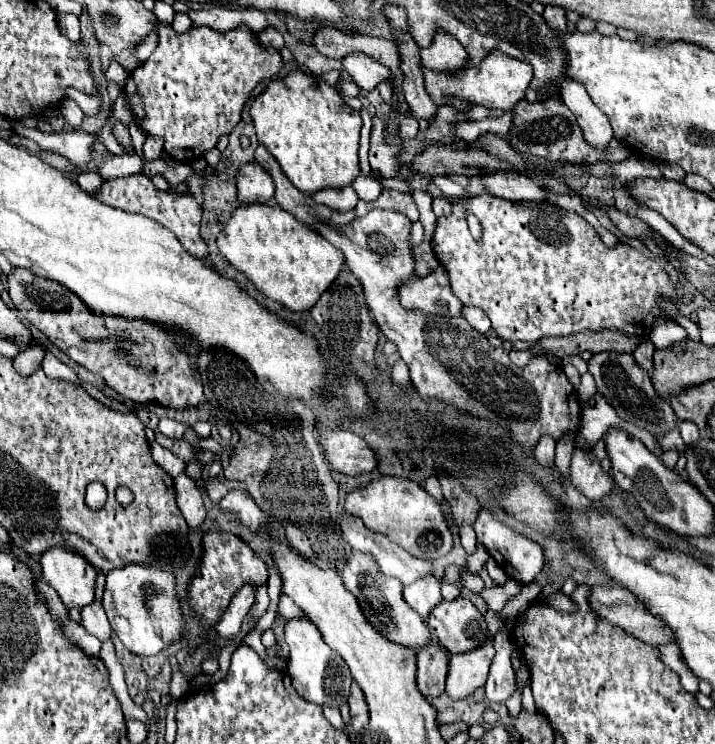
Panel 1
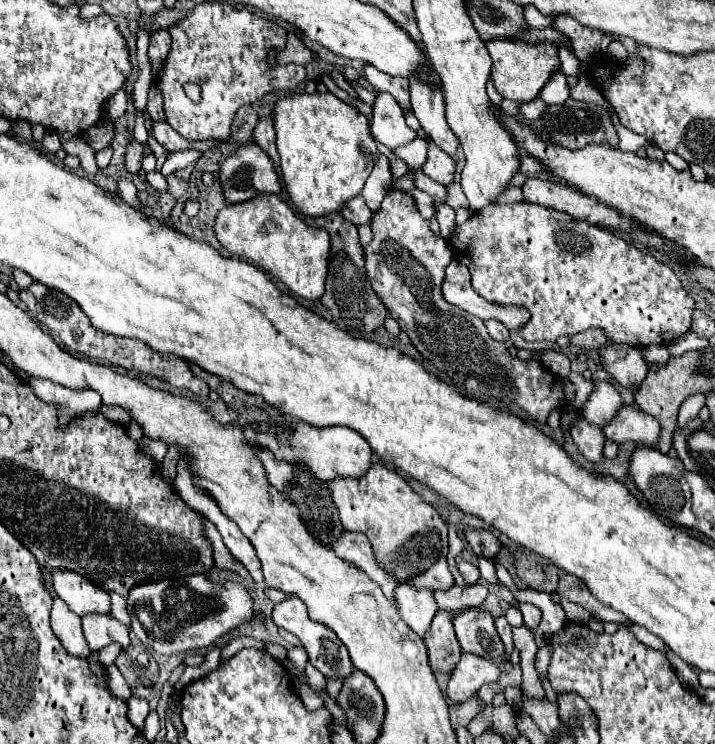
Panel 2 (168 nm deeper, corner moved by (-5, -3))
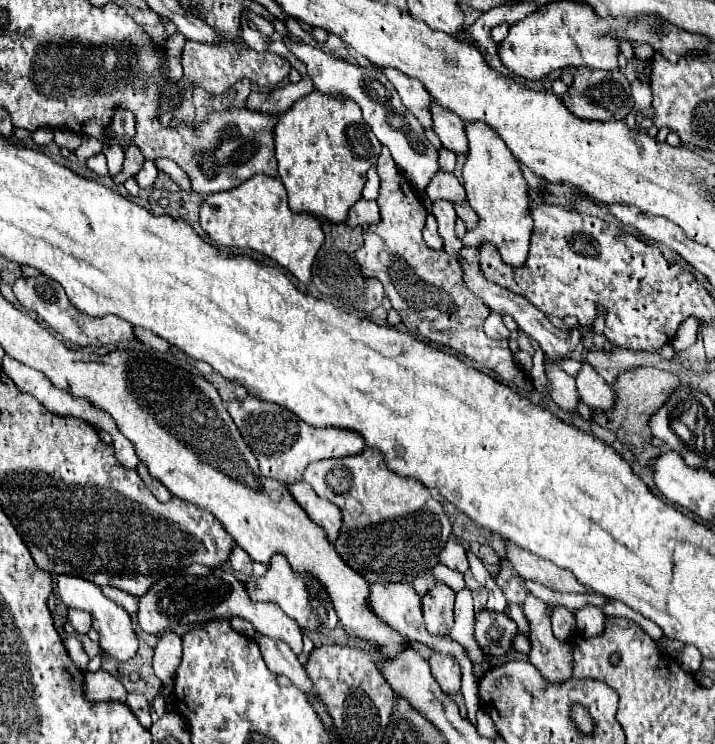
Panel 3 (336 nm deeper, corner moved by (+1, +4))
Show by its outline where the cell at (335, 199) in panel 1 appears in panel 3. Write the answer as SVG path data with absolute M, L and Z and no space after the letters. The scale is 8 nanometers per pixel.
M358 200L352 208L350 208L350 216L348 216L348 226L364 226L364 224L378 224L380 222L380 210L376 200Z

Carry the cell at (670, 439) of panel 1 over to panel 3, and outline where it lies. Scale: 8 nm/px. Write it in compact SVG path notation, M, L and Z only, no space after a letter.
M584 364L574 380L576 380L578 396L582 398L584 404L588 404L590 408L598 408L598 410L612 408L612 404L614 404L612 390L590 364Z

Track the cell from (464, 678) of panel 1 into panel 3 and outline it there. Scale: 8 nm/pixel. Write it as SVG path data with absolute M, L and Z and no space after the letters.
M432 652L428 658L432 674L436 682L440 684L442 692L448 696L454 696L460 692L460 666L454 656L442 654L442 652Z

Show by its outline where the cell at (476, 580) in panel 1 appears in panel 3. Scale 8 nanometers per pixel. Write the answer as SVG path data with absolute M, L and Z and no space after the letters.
M450 538L444 546L444 550L440 552L440 562L444 566L448 566L450 570L456 570L456 572L466 572L468 570L468 560L466 560L466 550L460 542L456 542L454 538Z

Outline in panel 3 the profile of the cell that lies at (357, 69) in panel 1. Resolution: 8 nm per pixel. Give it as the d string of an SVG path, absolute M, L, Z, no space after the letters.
M384 68L384 74L396 86L404 106L420 120L420 124L424 128L432 128L432 114L430 114L432 98L428 94L428 90L422 86L422 82L418 82L416 78L410 78L406 74L400 74L394 68Z

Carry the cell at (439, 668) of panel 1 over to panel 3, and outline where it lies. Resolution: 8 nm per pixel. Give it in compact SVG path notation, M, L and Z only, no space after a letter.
M436 582L422 596L422 614L426 630L434 636L446 636L454 626L454 590L444 582Z

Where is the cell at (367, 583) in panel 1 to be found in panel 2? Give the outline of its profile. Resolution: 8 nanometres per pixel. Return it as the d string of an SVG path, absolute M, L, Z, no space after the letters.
M346 531L334 543L334 553L338 557L342 557L344 561L350 561L352 565L356 565L368 577L372 577L372 581L376 581L380 585L380 589L384 589L384 595L388 597L388 601L392 601L392 605L396 605L394 591L396 591L396 585L400 585L400 581L396 581L396 577L392 577L392 573L388 573L386 569L382 569L378 565L376 557L372 553L372 547L362 533L348 533Z

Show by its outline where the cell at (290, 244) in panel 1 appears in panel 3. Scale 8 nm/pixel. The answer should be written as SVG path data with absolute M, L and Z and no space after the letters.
M266 174L254 176L234 190L202 196L200 226L218 246L256 250L284 266L304 284L310 282L314 256L324 242L320 220L310 214L290 212L286 188L278 178L266 178Z

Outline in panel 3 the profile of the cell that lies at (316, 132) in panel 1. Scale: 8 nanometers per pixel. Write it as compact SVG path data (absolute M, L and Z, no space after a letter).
M316 90L298 100L288 112L284 112L276 124L276 160L278 176L288 190L288 204L292 212L306 212L328 222L346 222L350 206L362 198L362 186L366 184L366 172L376 166L380 156L380 142L370 132L370 126L362 120L358 104L352 100L330 98Z

